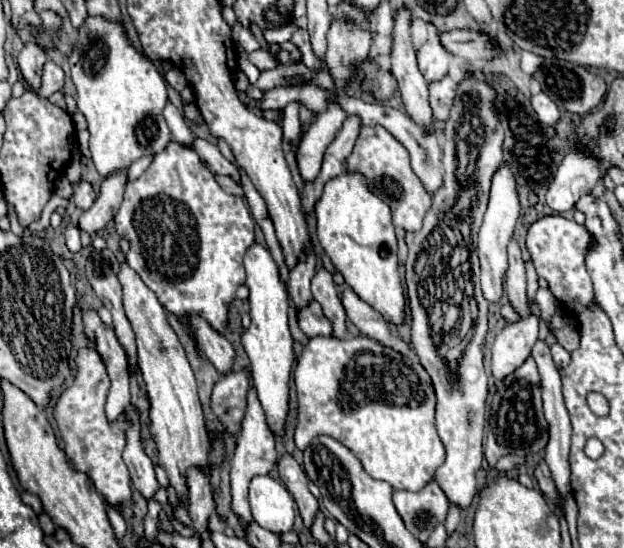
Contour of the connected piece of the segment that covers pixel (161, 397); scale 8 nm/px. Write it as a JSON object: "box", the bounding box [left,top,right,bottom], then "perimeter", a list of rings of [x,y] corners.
{"box":[119,263,211,527],"perimeter":[[[125,263],[121,265],[119,281],[123,285],[125,313],[137,335],[141,377],[143,377],[143,385],[151,403],[151,435],[159,447],[161,467],[165,469],[169,483],[177,491],[177,497],[181,503],[179,507],[173,509],[173,517],[181,521],[183,527],[191,527],[191,517],[189,517],[189,511],[185,509],[187,507],[187,471],[191,467],[203,467],[203,469],[209,467],[209,445],[211,445],[201,403],[199,403],[199,395],[197,395],[197,383],[187,363],[187,357],[183,353],[183,347],[175,331],[167,323],[165,309],[161,307],[153,291],[149,291],[149,287],[145,287],[145,283],[141,283],[141,279],[137,279],[137,275],[133,275],[133,271],[125,267]]]}

